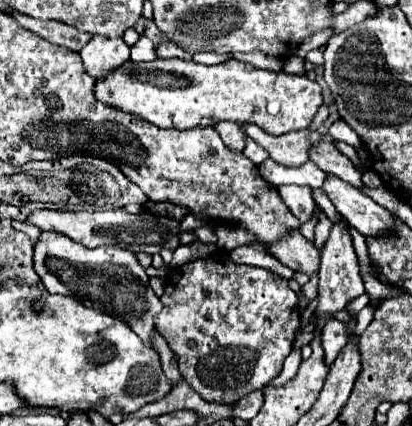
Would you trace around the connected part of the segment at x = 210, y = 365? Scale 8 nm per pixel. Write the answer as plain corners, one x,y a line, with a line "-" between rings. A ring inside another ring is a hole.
215,251
205,259
169,271
161,303
163,309
155,317
155,329
175,351
183,379
211,403
235,403
251,391
269,385
281,373
283,361
291,353
295,331
301,325
297,295
287,279
269,269
233,263
225,251

